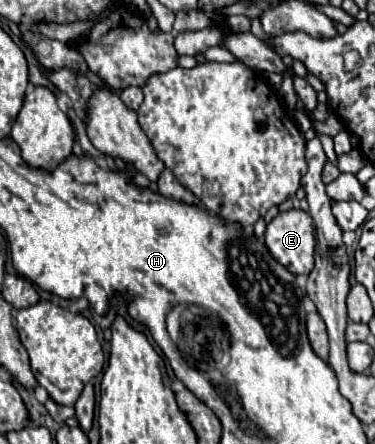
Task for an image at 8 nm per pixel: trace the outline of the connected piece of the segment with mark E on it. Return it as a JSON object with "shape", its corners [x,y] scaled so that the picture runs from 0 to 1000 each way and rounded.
{"shape":[[[803,471],[744,480],[707,520],[707,552],[760,606],[781,619],[824,619],[835,606],[835,498]]]}

